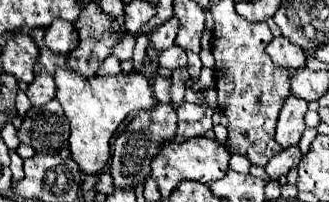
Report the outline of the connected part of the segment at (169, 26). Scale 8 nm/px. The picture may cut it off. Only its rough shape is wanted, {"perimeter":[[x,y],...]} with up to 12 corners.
{"perimeter":[[172,17],[150,35],[154,51],[168,49],[176,39],[178,19]]}

